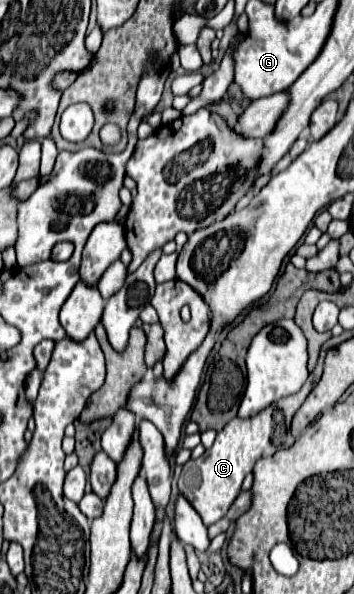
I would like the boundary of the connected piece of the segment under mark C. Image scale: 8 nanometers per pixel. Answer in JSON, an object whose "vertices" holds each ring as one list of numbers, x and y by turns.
{"vertices":[[319,359,315,371,309,375,309,379,305,381,305,385,301,387,299,393,279,399,277,403,263,409,259,415,255,415,251,419,239,419,239,417,231,419,231,423,227,423,217,433,217,439,215,439,213,447,205,451,205,457,191,459,189,463,183,465,183,473,179,477,179,493,185,495,185,499,193,505,193,509,199,511,203,525,209,527,227,515,229,507,233,505,233,501,241,493,241,485,243,485,245,475,251,473,257,459,263,457,269,451,269,447,273,447,271,435,275,431,289,431,293,415,303,405,307,395,313,391,313,387,321,379,321,375,323,375,323,359]]}

